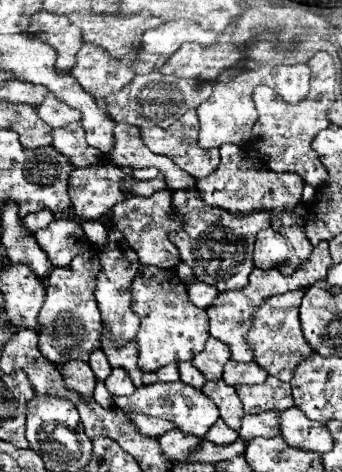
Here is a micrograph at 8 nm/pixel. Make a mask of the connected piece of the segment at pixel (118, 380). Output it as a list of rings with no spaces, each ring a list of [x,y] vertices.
[[[122,368],[112,370],[112,374],[104,380],[104,384],[106,384],[106,388],[108,388],[108,392],[112,396],[128,396],[128,394],[132,394],[136,390],[132,380],[128,378],[128,374]]]

